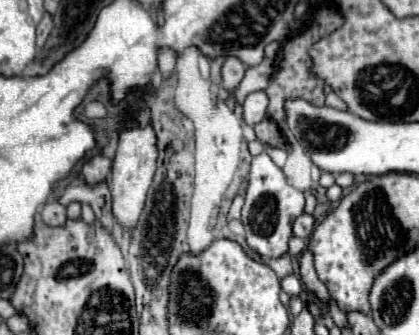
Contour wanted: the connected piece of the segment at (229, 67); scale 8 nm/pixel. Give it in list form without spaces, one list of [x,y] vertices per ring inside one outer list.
[[[234,56],[226,58],[226,62],[222,66],[222,80],[224,80],[226,90],[234,90],[240,84],[240,80],[244,78],[244,72],[246,72],[246,66],[242,62],[238,62],[238,58],[234,58]]]

